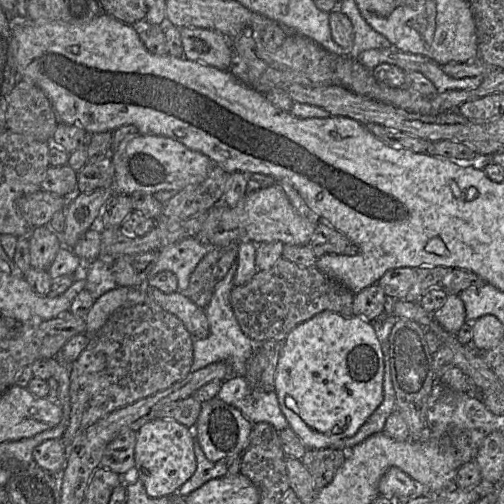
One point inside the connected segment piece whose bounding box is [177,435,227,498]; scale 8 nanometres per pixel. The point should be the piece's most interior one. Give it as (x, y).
(206, 470)

